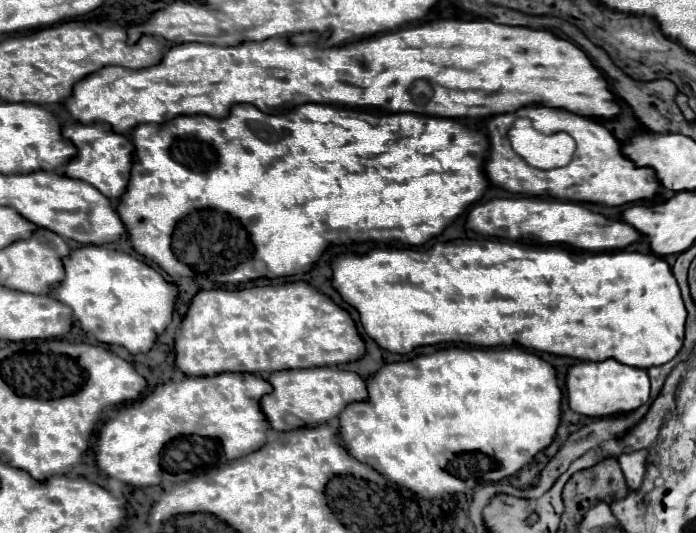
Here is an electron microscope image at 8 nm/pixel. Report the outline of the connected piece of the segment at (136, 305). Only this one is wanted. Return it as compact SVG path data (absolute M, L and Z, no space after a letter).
M82 246L64 258L64 268L66 278L54 296L74 310L74 320L84 332L94 334L96 340L124 346L132 354L140 354L148 352L172 322L178 286L166 282L166 278L144 260L120 250Z

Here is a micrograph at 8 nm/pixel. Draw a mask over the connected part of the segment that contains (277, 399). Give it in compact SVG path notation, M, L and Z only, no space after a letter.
M334 366L272 372L268 382L274 386L274 390L262 398L262 410L274 430L312 428L336 418L346 408L346 404L368 400L366 382L356 372L340 370Z

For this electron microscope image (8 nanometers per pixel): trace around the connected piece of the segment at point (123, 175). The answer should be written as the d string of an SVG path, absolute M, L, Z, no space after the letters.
M68 122L62 130L64 138L74 142L78 148L76 158L66 164L64 174L70 178L84 180L98 188L104 196L116 200L124 194L128 180L130 180L130 170L134 164L134 144L128 136L114 132L108 124L96 122L96 124L80 124L80 122Z

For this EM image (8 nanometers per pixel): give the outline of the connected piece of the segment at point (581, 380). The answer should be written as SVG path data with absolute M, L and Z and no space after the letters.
M604 360L604 362L578 362L568 370L566 376L568 386L568 402L570 408L582 416L590 418L606 418L614 414L626 414L650 398L650 378L648 372L642 368L632 368L626 364L620 364L616 360Z

